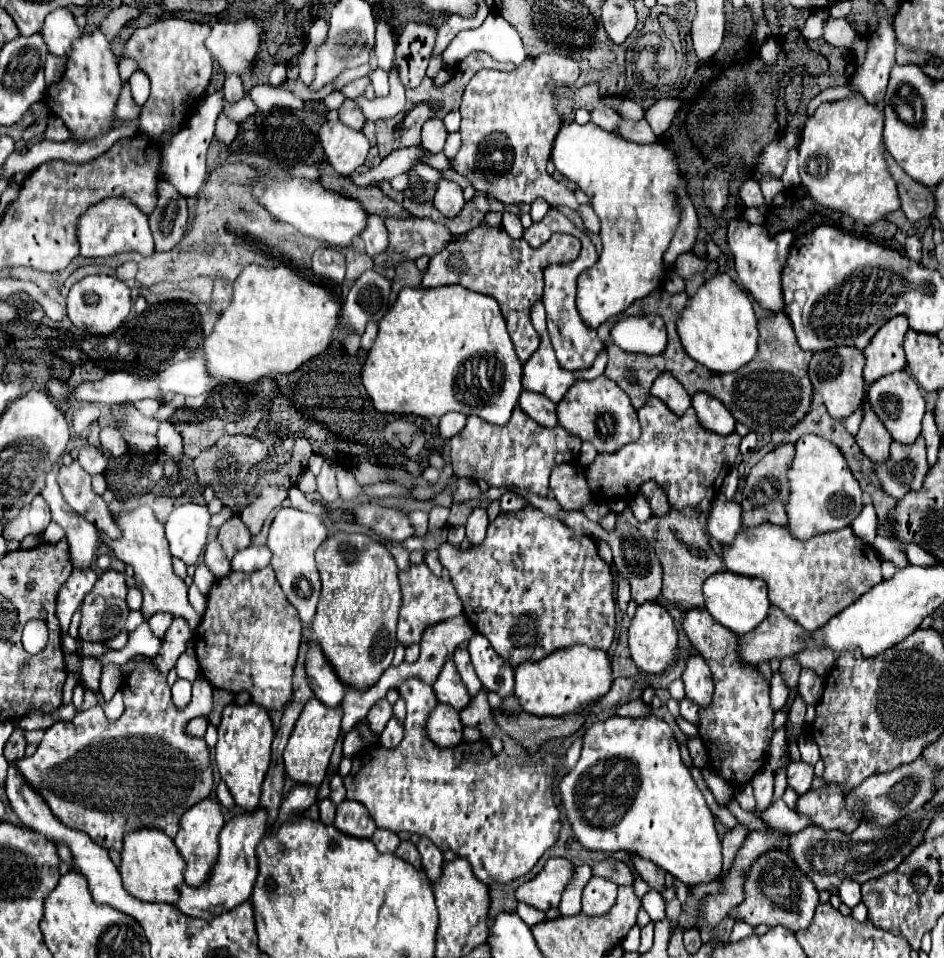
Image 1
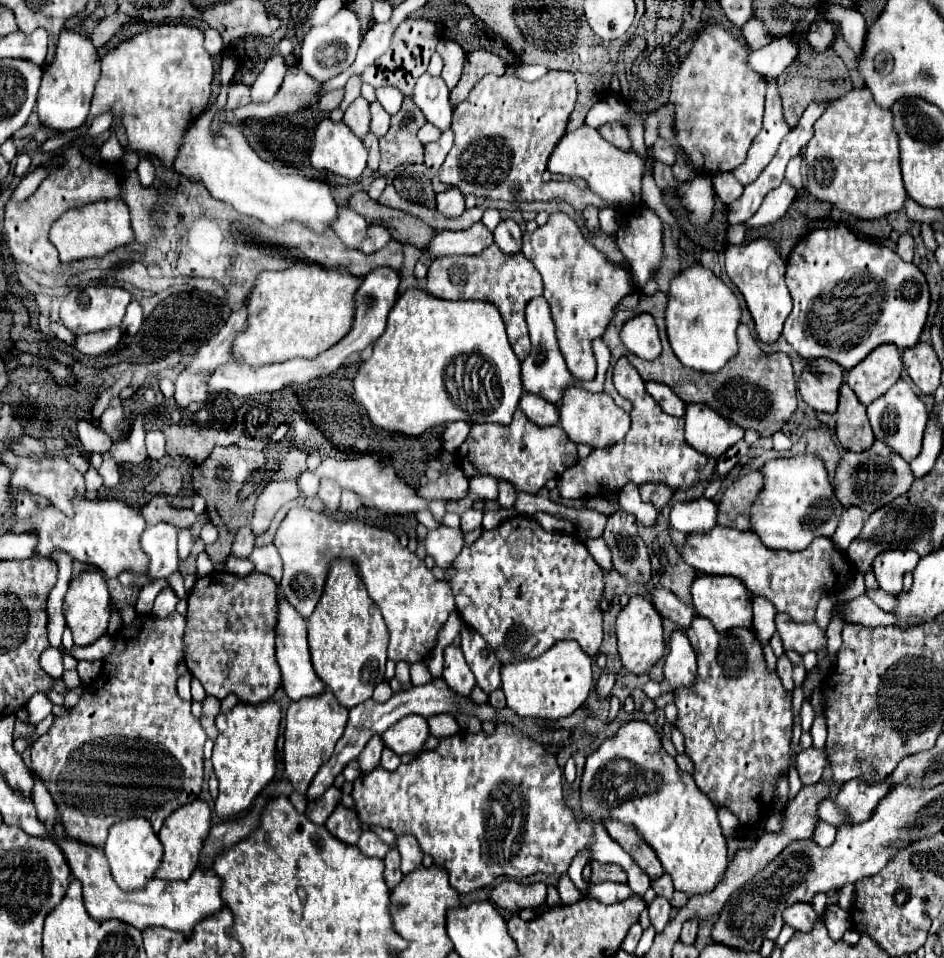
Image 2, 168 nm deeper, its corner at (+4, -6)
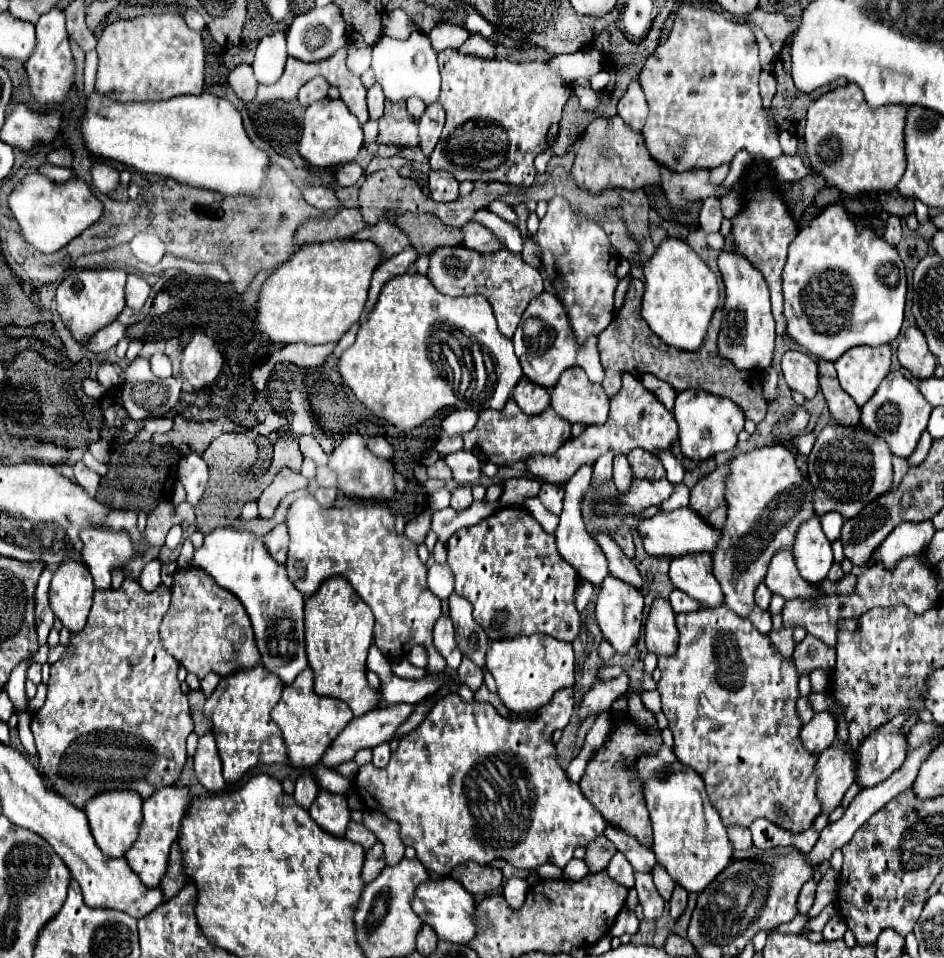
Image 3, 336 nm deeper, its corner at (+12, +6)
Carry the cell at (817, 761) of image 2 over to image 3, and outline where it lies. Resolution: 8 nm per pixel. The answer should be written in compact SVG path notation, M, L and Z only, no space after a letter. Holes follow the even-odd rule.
M819 712L811 718L809 724L805 724L801 728L801 744L807 752L811 752L813 756L819 756L823 750L827 750L835 738L835 718L831 716L831 712Z

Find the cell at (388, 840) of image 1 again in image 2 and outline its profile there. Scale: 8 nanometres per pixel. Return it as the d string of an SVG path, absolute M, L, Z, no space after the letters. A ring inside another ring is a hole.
M365 830L357 842L357 848L361 854L365 856L375 856L375 858L385 858L385 854L389 852L389 846L385 842L381 842L371 830Z

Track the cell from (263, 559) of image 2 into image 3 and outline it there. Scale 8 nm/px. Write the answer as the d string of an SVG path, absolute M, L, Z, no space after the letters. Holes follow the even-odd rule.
M285 524L275 526L271 532L267 532L263 536L263 542L271 554L271 558L279 564L285 564L285 556L287 556L287 532L285 532Z

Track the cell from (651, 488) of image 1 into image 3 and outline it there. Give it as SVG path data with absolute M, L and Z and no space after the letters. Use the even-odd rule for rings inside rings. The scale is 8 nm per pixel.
M637 448L633 452L629 452L629 464L631 464L631 470L633 474L639 478L639 480L661 480L665 478L665 468L661 464L661 460L657 456L649 456L649 452Z

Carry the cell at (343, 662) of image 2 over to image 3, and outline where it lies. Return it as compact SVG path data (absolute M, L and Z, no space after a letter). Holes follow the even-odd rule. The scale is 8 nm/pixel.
M341 576L325 580L319 590L305 600L305 644L309 666L315 672L315 692L347 702L355 716L378 708L381 700L380 688L371 690L365 680L365 660L373 644L373 626L375 618L371 608L353 590L349 580Z

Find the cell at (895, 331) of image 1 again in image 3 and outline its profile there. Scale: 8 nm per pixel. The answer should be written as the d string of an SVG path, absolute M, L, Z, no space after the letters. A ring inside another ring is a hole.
M853 348L835 362L841 388L863 406L891 370L891 348Z

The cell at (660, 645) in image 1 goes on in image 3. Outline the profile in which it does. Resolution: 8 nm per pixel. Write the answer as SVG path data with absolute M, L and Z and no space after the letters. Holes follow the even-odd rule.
M607 576L601 584L599 596L597 596L597 624L605 636L605 640L615 648L615 652L625 654L631 650L631 646L637 644L641 630L643 630L643 608L645 600L641 590L637 590L631 584L625 584L623 580L617 580L613 576Z

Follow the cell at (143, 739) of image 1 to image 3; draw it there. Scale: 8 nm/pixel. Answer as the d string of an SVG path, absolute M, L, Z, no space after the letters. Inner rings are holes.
M125 578L125 584L119 590L111 588L109 592L95 592L93 608L91 608L91 614L89 614L89 620L87 620L85 628L77 634L71 634L71 644L69 646L73 650L73 656L67 656L67 658L55 662L51 666L49 694L47 694L47 700L43 704L43 708L31 714L31 732L35 736L41 774L47 778L47 782L51 784L51 788L59 796L69 800L79 810L85 808L87 800L91 800L99 792L107 792L107 790L125 790L127 788L127 790L135 790L143 800L147 800L159 788L173 786L179 780L179 776L185 768L185 762L187 762L185 740L193 732L195 724L193 724L193 718L189 714L187 696L179 688L179 680L177 680L179 662L171 654L167 654L167 650L161 646L161 640L159 640L159 626L161 626L161 620L163 620L163 616L169 608L169 602L171 602L171 592L167 588L159 586L155 592L145 592L135 578Z

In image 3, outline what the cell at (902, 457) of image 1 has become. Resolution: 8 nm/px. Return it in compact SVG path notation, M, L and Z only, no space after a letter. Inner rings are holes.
M837 424L825 426L817 436L815 446L809 454L809 478L815 486L815 508L817 514L839 512L843 518L853 518L861 508L887 492L893 482L893 466L891 466L891 450L885 440L873 436L873 432L865 430L861 424L855 428L843 428Z

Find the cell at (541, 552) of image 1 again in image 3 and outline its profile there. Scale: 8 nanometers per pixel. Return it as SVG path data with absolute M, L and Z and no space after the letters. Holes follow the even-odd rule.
M505 506L479 524L457 530L447 542L447 566L453 570L455 594L473 604L473 618L491 642L513 640L537 632L565 642L573 642L579 636L581 614L575 606L579 574L567 560L561 558L555 536L547 534L527 508Z

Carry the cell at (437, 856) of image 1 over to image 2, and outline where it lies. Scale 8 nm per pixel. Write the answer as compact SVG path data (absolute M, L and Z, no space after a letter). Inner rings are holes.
M397 836L397 850L401 854L401 872L409 874L421 866L423 852L415 840L415 836Z

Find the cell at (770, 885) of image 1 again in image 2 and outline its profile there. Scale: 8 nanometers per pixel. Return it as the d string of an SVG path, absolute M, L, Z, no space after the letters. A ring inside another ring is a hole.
M797 902L793 906L789 906L783 914L785 924L793 926L799 932L809 932L809 928L813 928L813 920L817 918L817 912L813 910L811 904L805 902Z

